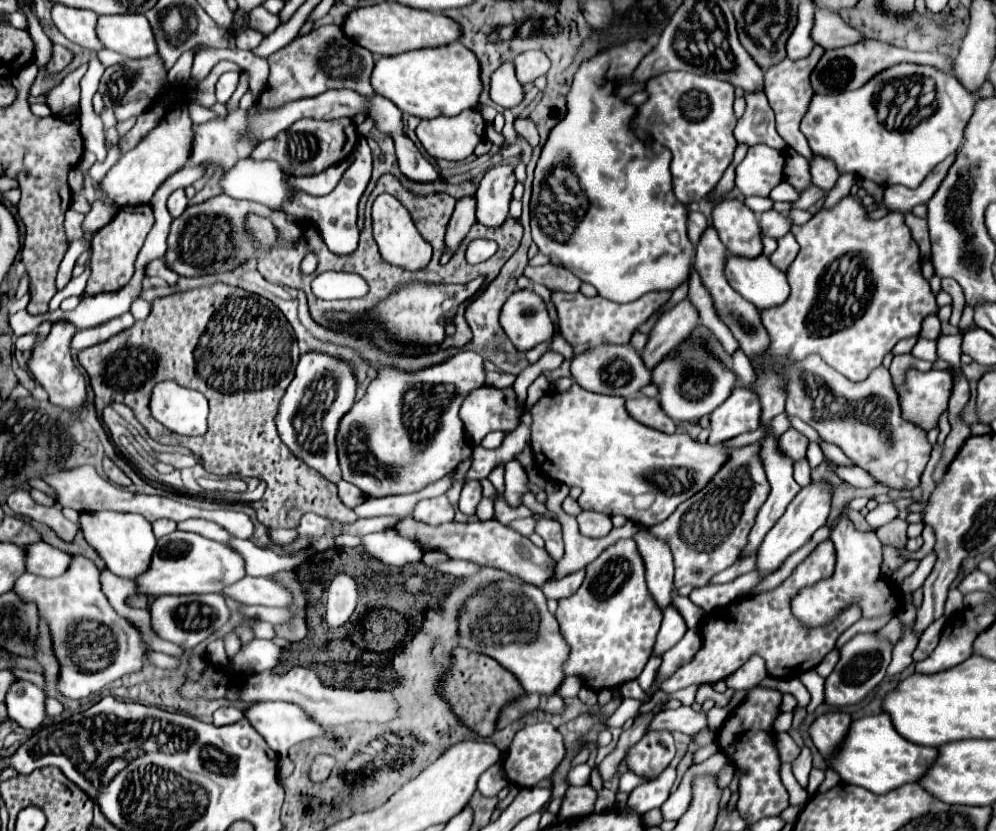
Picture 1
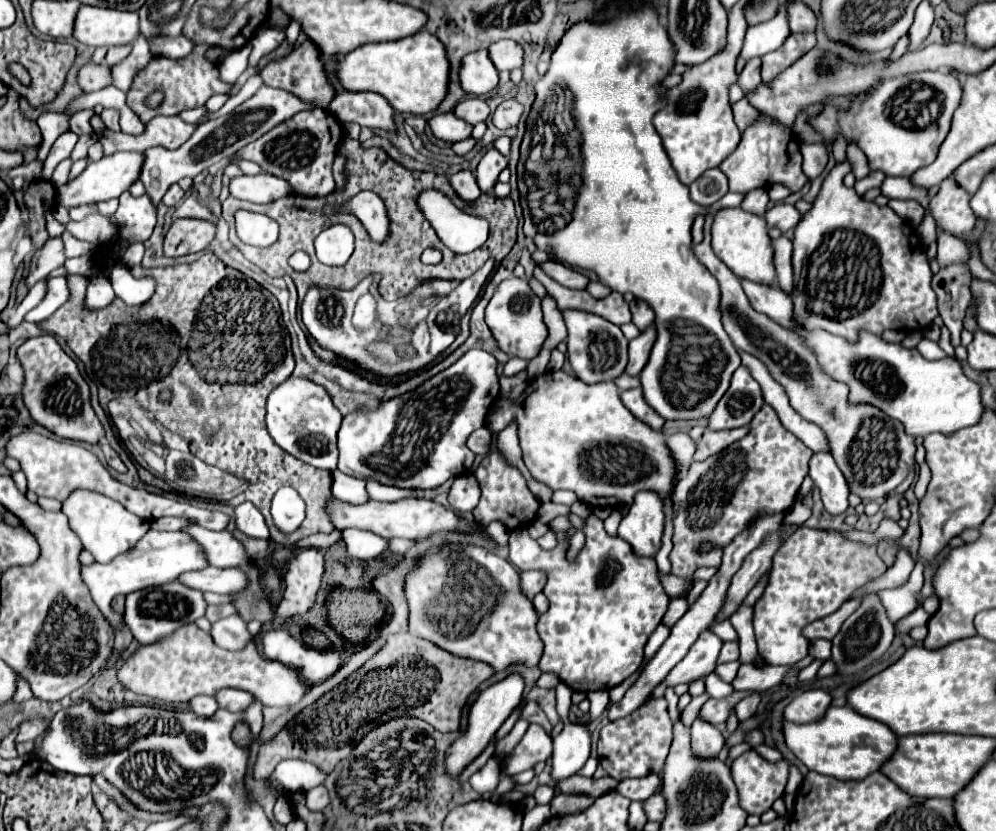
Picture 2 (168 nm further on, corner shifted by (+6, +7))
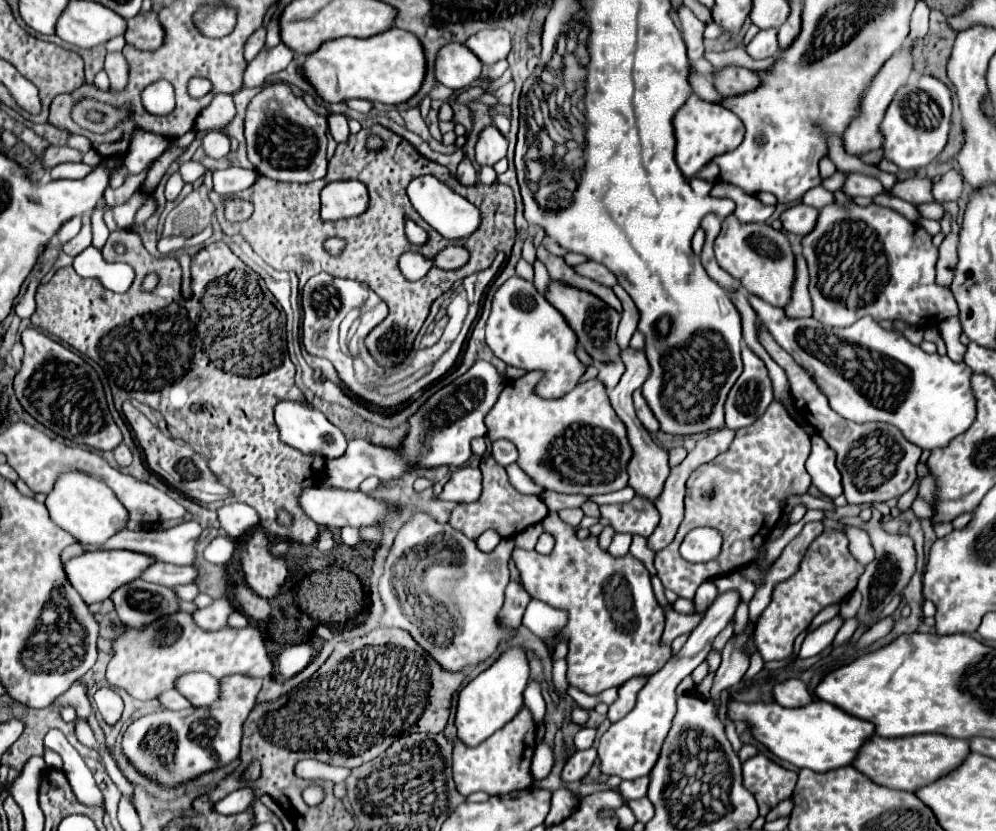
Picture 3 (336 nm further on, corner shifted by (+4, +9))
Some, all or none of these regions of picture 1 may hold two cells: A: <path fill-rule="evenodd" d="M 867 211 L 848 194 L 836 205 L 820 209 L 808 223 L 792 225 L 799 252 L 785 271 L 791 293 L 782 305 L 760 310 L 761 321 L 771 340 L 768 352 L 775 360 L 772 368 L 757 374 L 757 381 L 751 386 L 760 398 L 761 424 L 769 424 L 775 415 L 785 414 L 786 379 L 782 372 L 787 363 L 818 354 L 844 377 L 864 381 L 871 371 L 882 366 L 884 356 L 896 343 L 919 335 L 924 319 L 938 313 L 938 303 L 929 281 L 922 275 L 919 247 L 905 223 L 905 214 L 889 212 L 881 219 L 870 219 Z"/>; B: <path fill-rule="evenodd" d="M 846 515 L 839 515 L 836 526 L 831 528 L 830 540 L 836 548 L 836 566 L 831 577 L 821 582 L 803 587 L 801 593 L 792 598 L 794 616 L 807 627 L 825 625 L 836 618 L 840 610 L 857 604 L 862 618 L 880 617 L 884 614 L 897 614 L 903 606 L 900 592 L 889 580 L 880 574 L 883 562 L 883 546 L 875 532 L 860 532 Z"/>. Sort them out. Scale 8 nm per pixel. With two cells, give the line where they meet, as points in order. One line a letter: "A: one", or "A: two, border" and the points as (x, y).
A: one
B: one

